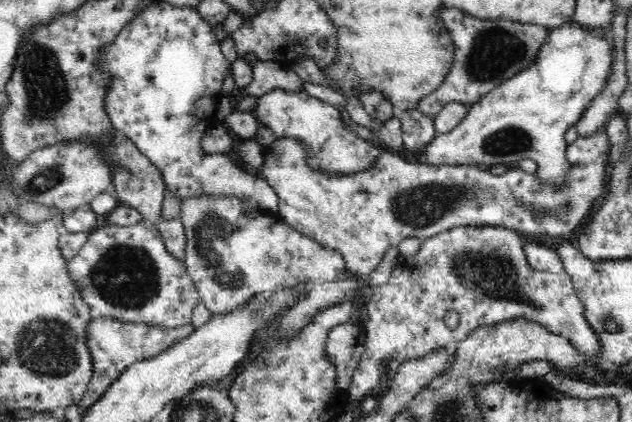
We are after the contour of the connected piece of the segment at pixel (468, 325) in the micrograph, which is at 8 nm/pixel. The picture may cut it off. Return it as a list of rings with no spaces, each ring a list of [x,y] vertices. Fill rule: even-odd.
[[[464,226],[464,227],[454,227],[447,229],[447,231],[438,233],[433,237],[424,239],[420,243],[420,251],[413,257],[400,257],[397,264],[392,269],[392,273],[388,278],[388,281],[378,286],[372,287],[370,292],[370,301],[367,304],[367,317],[369,321],[364,324],[365,328],[365,351],[363,351],[363,357],[357,369],[353,373],[353,381],[346,388],[348,398],[351,402],[363,399],[363,396],[367,396],[367,393],[372,392],[373,387],[377,384],[377,377],[379,376],[379,363],[382,359],[387,359],[387,357],[392,357],[392,359],[397,360],[398,362],[407,361],[408,359],[423,357],[423,355],[435,351],[437,348],[442,348],[443,346],[447,348],[453,348],[455,343],[463,341],[469,333],[474,329],[477,329],[484,325],[493,325],[500,323],[500,321],[505,321],[508,319],[515,319],[516,317],[522,317],[522,319],[533,320],[541,326],[545,326],[547,330],[551,330],[554,334],[557,334],[561,337],[565,337],[581,352],[589,357],[590,360],[595,361],[596,357],[599,354],[599,338],[597,334],[591,329],[591,324],[587,322],[585,318],[583,304],[575,291],[573,281],[571,276],[565,271],[559,274],[551,272],[542,272],[533,269],[530,264],[527,262],[527,257],[524,251],[523,244],[525,240],[519,233],[513,230],[508,230],[506,227],[499,226]],[[449,309],[455,309],[460,315],[459,324],[455,329],[450,329],[445,322],[443,322],[443,317]]]

